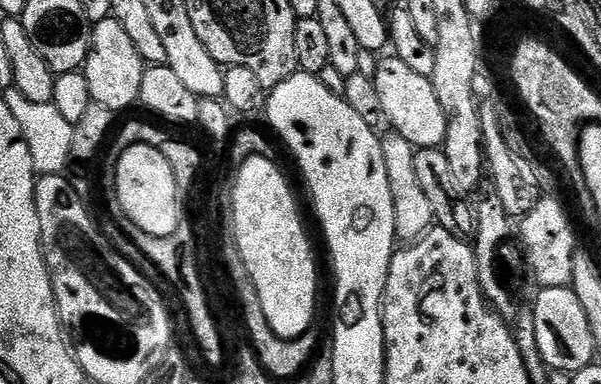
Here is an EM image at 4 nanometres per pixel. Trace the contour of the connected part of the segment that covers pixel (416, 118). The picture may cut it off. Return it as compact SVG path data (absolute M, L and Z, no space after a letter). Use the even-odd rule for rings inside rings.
M396 57L385 58L379 58L373 80L384 105L384 113L388 113L393 134L404 137L404 141L408 141L416 149L441 148L446 139L446 118L444 109L440 109L440 100L436 98L436 89L430 77L420 77L420 73L416 73Z

